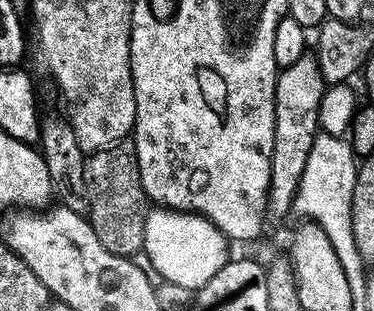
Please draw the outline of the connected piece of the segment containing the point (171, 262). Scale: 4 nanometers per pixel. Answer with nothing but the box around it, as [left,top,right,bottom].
[143,206,230,292]

